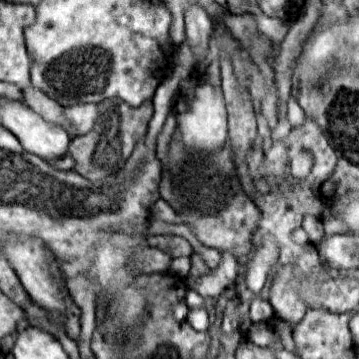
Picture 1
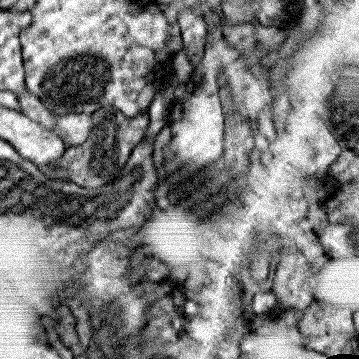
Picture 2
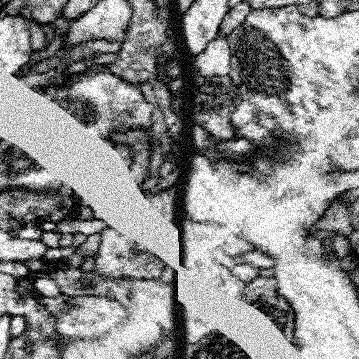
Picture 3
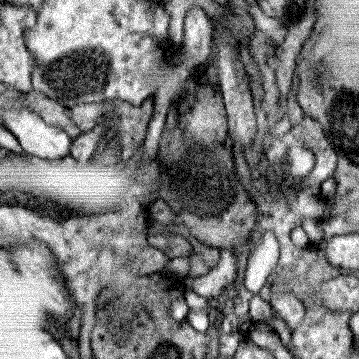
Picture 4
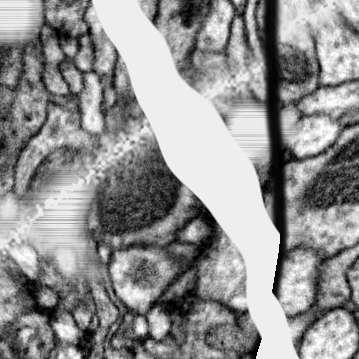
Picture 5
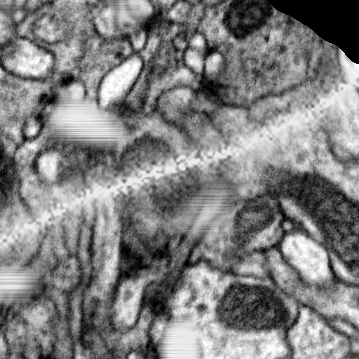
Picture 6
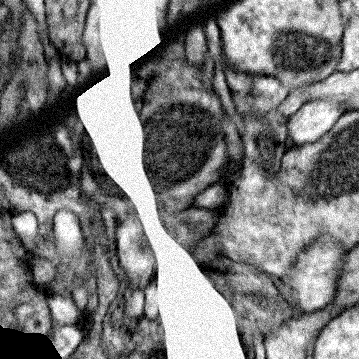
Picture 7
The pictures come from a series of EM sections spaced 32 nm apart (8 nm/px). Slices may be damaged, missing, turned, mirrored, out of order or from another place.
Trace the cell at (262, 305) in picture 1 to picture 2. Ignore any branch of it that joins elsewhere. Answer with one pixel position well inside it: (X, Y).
(264, 304)

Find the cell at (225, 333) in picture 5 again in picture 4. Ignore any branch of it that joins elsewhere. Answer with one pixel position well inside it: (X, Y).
(35, 263)

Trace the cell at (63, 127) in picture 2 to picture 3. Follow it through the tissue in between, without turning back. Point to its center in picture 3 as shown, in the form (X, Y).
(215, 60)

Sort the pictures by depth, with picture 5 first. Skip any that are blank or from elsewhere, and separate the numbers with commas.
5, 7, 6, 4, 1, 2, 3

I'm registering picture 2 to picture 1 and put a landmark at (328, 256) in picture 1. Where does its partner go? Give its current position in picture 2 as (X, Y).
(332, 247)

